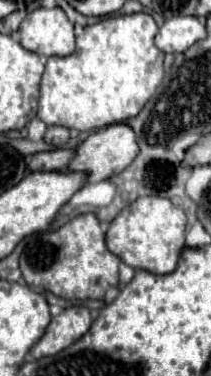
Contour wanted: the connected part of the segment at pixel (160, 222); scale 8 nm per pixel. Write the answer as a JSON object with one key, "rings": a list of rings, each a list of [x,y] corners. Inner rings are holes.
{"rings":[[[141,197],[127,205],[111,223],[107,231],[107,249],[123,263],[145,269],[155,275],[171,273],[177,267],[181,251],[185,247],[185,211],[173,205],[165,197]]]}

